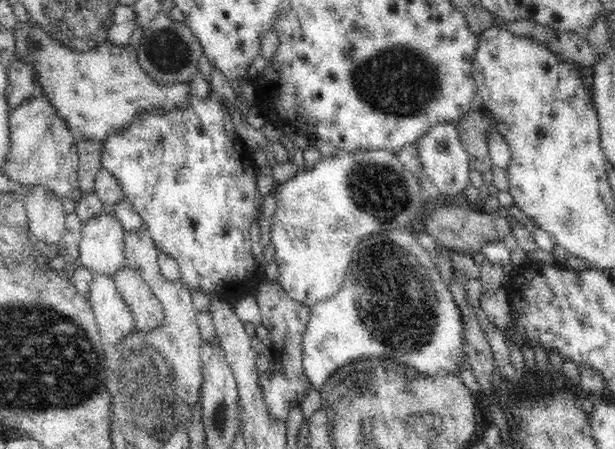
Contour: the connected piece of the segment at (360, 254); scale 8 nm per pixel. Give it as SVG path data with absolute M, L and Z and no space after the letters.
M405 228L368 234L359 244L345 276L342 289L310 309L302 333L302 367L309 387L321 391L329 377L343 365L364 358L385 358L415 368L423 376L442 372L457 375L457 365L467 358L463 345L463 320L451 291L433 263L431 255L418 243L417 235Z

